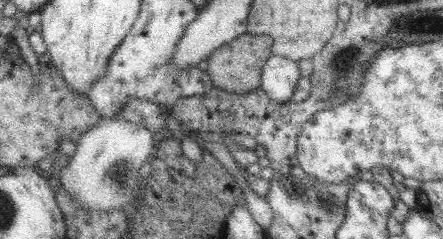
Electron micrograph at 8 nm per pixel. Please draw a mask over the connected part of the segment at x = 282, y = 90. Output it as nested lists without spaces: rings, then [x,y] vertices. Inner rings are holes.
[[[270,54],[261,69],[261,85],[259,88],[275,102],[282,103],[290,99],[297,84],[300,72],[297,62],[285,57]]]

